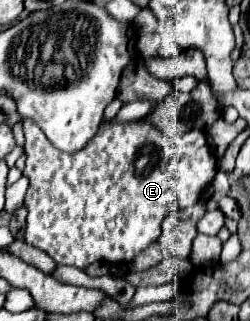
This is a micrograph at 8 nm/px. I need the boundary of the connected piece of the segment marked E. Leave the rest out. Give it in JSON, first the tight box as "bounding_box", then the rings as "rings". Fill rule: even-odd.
{"bounding_box":[24,120,218,268],"rings":[[[24,120],[24,134],[24,174],[30,178],[30,186],[24,198],[24,206],[28,210],[24,240],[50,254],[56,264],[76,268],[88,268],[98,260],[110,264],[132,262],[140,252],[158,240],[164,216],[192,202],[198,202],[218,172],[218,160],[212,154],[202,130],[192,130],[184,136],[166,136],[148,122],[104,124],[94,140],[74,154],[62,152],[52,146],[46,134],[30,120]]]}

